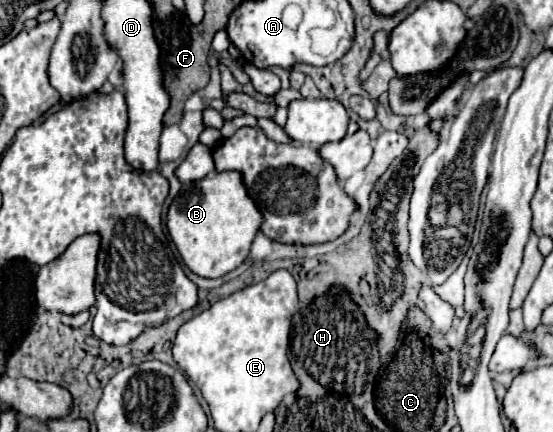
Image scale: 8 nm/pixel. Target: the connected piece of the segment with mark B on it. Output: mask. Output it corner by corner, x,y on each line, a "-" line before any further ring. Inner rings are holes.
214,172
204,176
202,180
182,184
180,194
174,198
166,216
166,228
170,232
172,242
178,246
178,252
184,264
194,274
204,278
220,278
228,274
230,270
238,268
246,260
250,246
256,234
260,232
262,222
264,222
264,216
260,214
258,206
252,202
248,188
244,186
244,176
240,172

